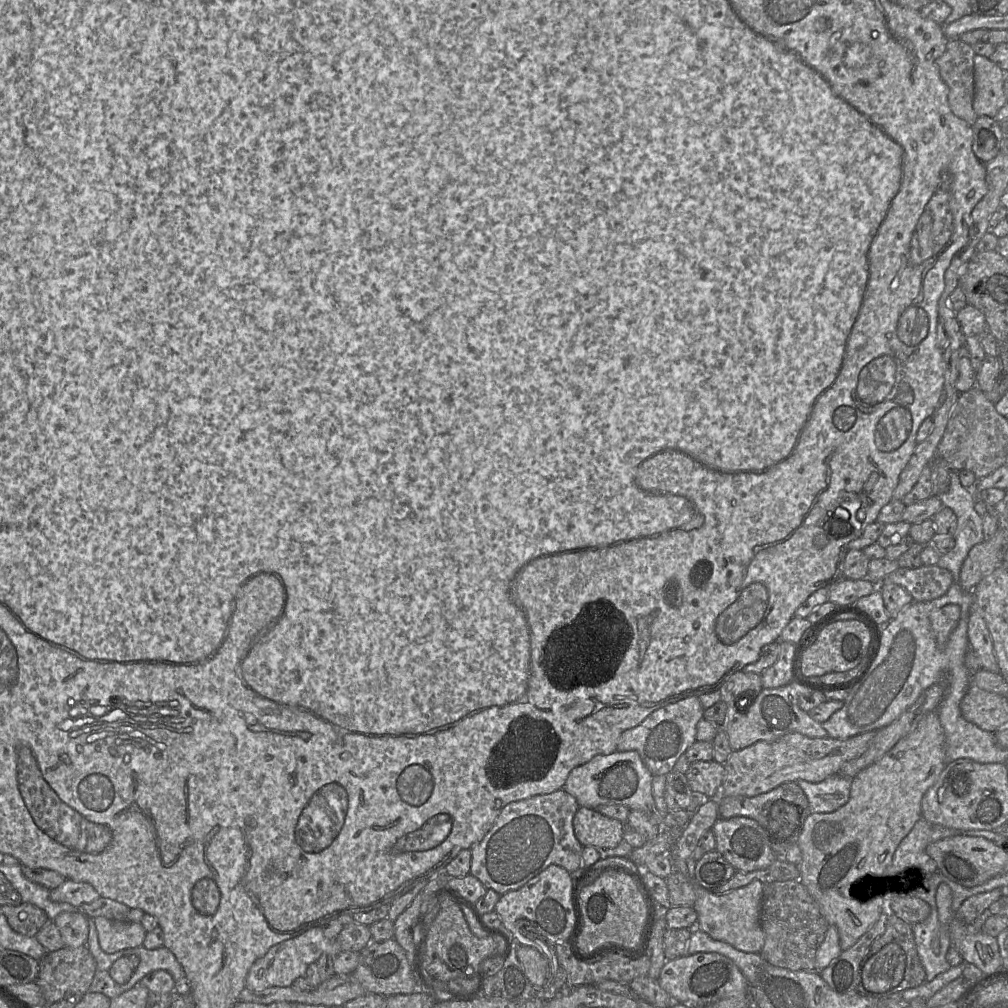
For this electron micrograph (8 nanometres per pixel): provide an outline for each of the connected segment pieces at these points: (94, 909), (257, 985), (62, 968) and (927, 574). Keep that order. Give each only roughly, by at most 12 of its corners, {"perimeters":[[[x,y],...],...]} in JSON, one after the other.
{"perimeters":[[[101,896],[77,908],[88,918],[102,916],[141,922],[144,912]],[[321,927],[272,946],[250,967],[247,989],[289,987],[336,941]],[[86,945],[39,960],[44,1006],[89,990],[96,969]],[[937,565],[899,567],[882,582],[898,584],[913,601],[944,595],[953,576]]]}

